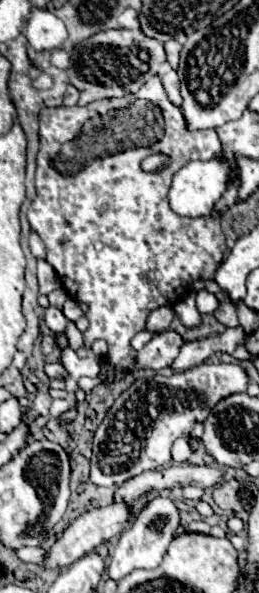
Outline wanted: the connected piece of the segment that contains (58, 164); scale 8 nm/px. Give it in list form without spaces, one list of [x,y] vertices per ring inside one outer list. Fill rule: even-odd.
[[[151,77],[147,81],[147,85],[143,85],[140,90],[139,93],[129,94],[123,98],[93,101],[83,107],[75,105],[75,107],[47,107],[47,109],[43,109],[43,113],[39,115],[39,121],[43,121],[43,129],[39,131],[41,149],[39,149],[39,157],[37,157],[39,171],[37,171],[37,179],[35,179],[37,197],[31,205],[31,209],[27,211],[31,231],[35,231],[43,239],[43,243],[47,247],[45,259],[57,271],[63,289],[67,291],[69,297],[73,297],[79,303],[87,303],[87,307],[89,307],[87,315],[85,315],[89,319],[89,329],[83,333],[85,347],[89,349],[91,343],[97,339],[107,341],[107,345],[109,345],[107,361],[111,365],[121,365],[121,363],[125,363],[125,359],[135,357],[135,349],[131,347],[131,339],[135,337],[135,333],[145,329],[145,321],[149,317],[147,315],[149,311],[163,307],[163,305],[173,305],[179,299],[183,299],[187,293],[191,293],[193,281],[215,277],[215,271],[221,265],[223,251],[225,251],[225,239],[223,239],[223,233],[219,227],[219,213],[235,203],[237,187],[239,187],[239,181],[235,179],[229,185],[229,189],[225,191],[223,199],[217,203],[215,211],[207,217],[185,219],[185,217],[175,215],[169,207],[169,201],[167,201],[171,175],[175,171],[179,171],[181,165],[185,165],[189,159],[211,159],[213,155],[219,155],[221,143],[217,139],[215,129],[203,129],[203,131],[189,131],[187,129],[181,109],[175,107],[167,99],[161,79]],[[153,153],[167,155],[169,163],[163,165],[163,169],[159,169],[159,171],[143,171],[141,161]]]

